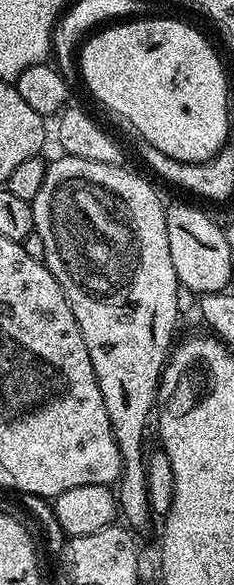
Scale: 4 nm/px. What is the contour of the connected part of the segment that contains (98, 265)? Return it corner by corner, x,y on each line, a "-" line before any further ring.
60,156
48,163
43,176
42,187
32,200
33,215
35,216
34,231
43,239
45,249
44,264
55,276
55,280
63,288
67,304
79,324
79,332
83,332
83,344
87,344
87,352
91,356
91,368
95,368
95,378
99,384
99,390
103,396
103,402
107,408
107,414
111,420
113,435
117,441
117,447
121,453
121,477
115,490
115,497
120,513
125,514
124,521
134,531
140,532
151,519
149,509
149,489
147,488
147,476
145,467
147,465
146,451
141,451
141,445
145,442
145,425
150,425
151,415
157,404
157,389
161,387
161,373
171,357
174,349
173,333
177,330
177,290
179,283
175,276
175,264
171,264
171,248
167,244
167,220
165,219
166,203
161,202
157,190
141,174
128,170
128,165
115,165
95,163
93,160
77,159
68,156

